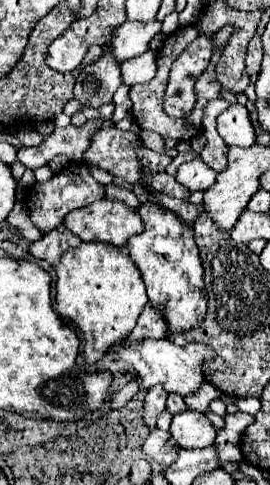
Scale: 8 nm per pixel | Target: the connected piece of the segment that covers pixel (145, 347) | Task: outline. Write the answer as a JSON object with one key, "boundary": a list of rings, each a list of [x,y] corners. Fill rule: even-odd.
{"boundary":[[[145,338],[143,342],[135,342],[135,344],[119,342],[119,344],[115,344],[115,352],[137,370],[137,374],[143,380],[143,388],[149,390],[155,384],[163,384],[167,392],[177,392],[181,396],[193,394],[201,386],[201,382],[203,382],[201,362],[213,358],[211,348],[207,348],[203,344],[189,342],[185,346],[175,346],[167,338],[161,338],[161,340]]]}

